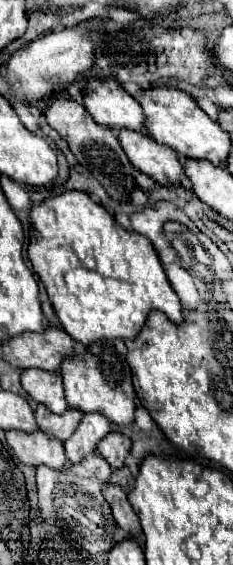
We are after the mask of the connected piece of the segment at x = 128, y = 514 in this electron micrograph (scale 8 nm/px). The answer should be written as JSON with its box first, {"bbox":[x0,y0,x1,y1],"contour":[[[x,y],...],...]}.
{"bbox":[103,483,141,537],"contour":[[[109,483],[103,487],[103,497],[111,505],[117,525],[123,527],[131,537],[137,537],[141,533],[141,523],[139,523],[139,517],[127,499],[127,493],[119,485]]]}

